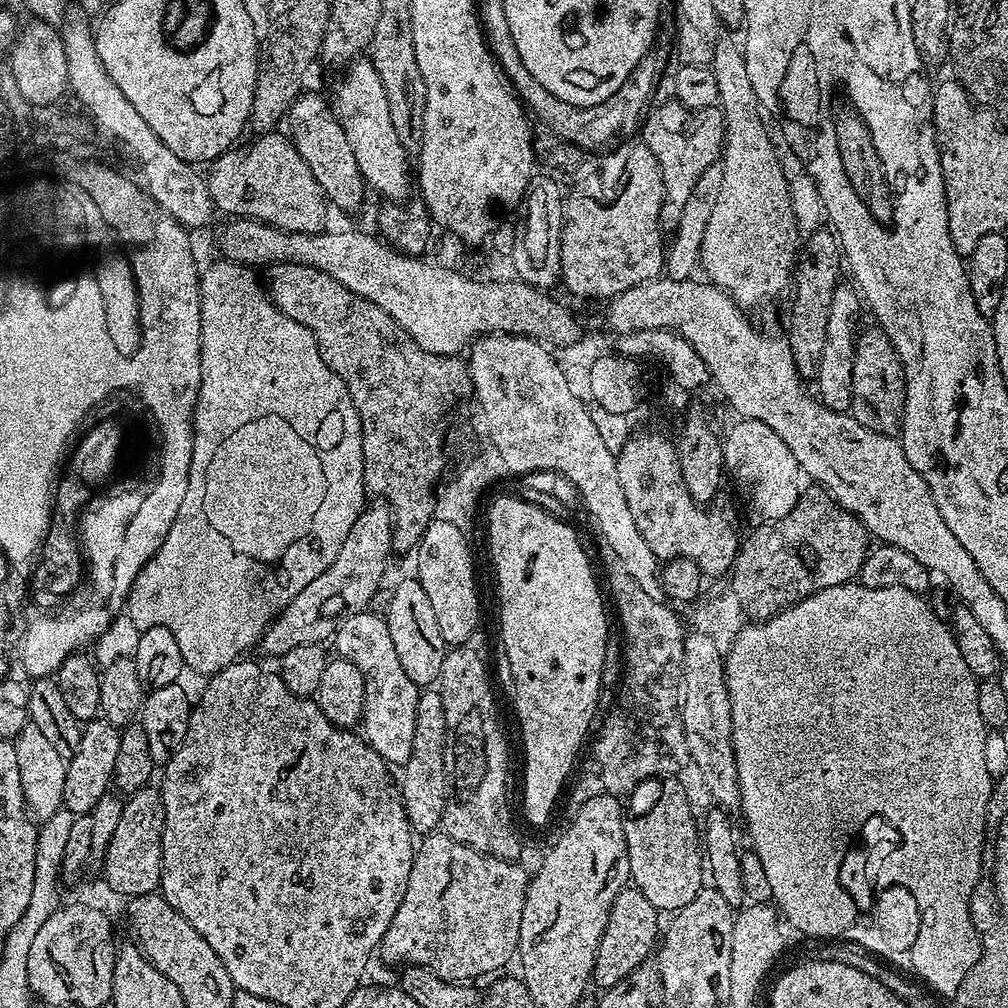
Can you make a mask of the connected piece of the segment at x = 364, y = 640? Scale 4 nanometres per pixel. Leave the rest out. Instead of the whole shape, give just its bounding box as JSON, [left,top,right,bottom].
[334,610,421,766]

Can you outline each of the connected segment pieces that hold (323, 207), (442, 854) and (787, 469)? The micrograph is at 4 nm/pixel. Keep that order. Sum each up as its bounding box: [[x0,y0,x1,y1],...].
[[206,130,330,233],[378,830,530,982],[722,418,802,521]]

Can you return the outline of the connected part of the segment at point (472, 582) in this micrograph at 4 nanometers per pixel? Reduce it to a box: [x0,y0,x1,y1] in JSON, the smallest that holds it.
[414,518,480,646]

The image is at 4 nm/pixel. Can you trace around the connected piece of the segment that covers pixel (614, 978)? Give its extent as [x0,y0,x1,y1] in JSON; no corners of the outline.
[592,886,662,990]

